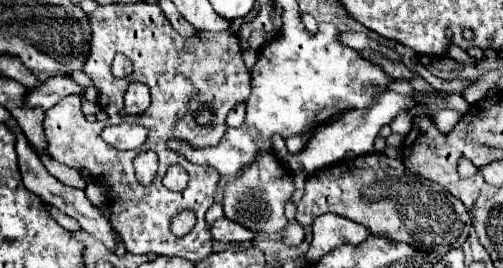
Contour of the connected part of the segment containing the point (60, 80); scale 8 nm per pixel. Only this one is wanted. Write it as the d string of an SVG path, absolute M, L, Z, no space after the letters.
M55 75L55 77L47 79L39 89L31 89L27 93L27 107L51 109L63 97L67 97L67 95L83 97L83 93L85 93L85 87L75 83L71 75Z

